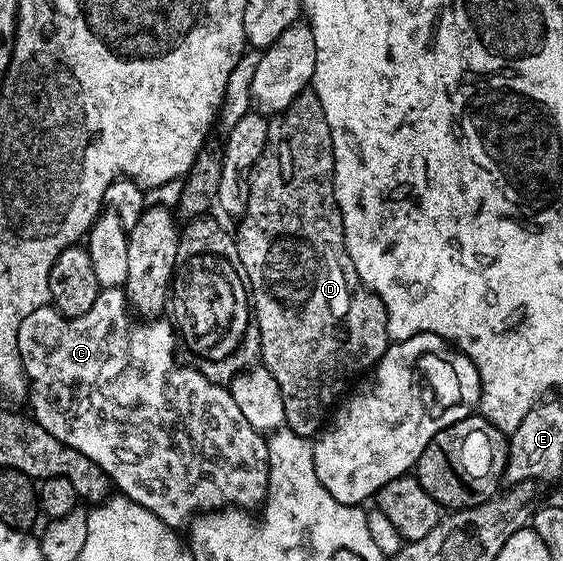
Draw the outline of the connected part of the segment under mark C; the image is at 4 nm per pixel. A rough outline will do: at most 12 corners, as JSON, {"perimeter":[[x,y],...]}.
{"perimeter":[[125,289],[23,318],[32,419],[172,529],[269,491],[228,387]]}

